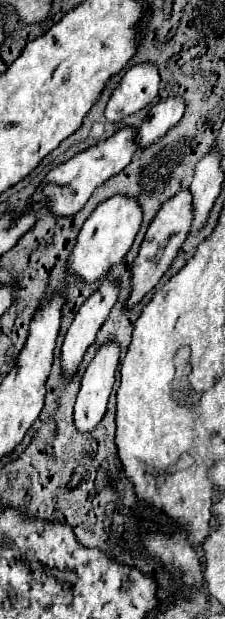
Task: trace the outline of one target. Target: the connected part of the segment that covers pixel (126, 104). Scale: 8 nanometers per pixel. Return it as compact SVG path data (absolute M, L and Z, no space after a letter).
M137 64L127 68L119 88L111 94L105 118L109 122L121 122L127 116L143 110L159 92L159 74L153 64Z

